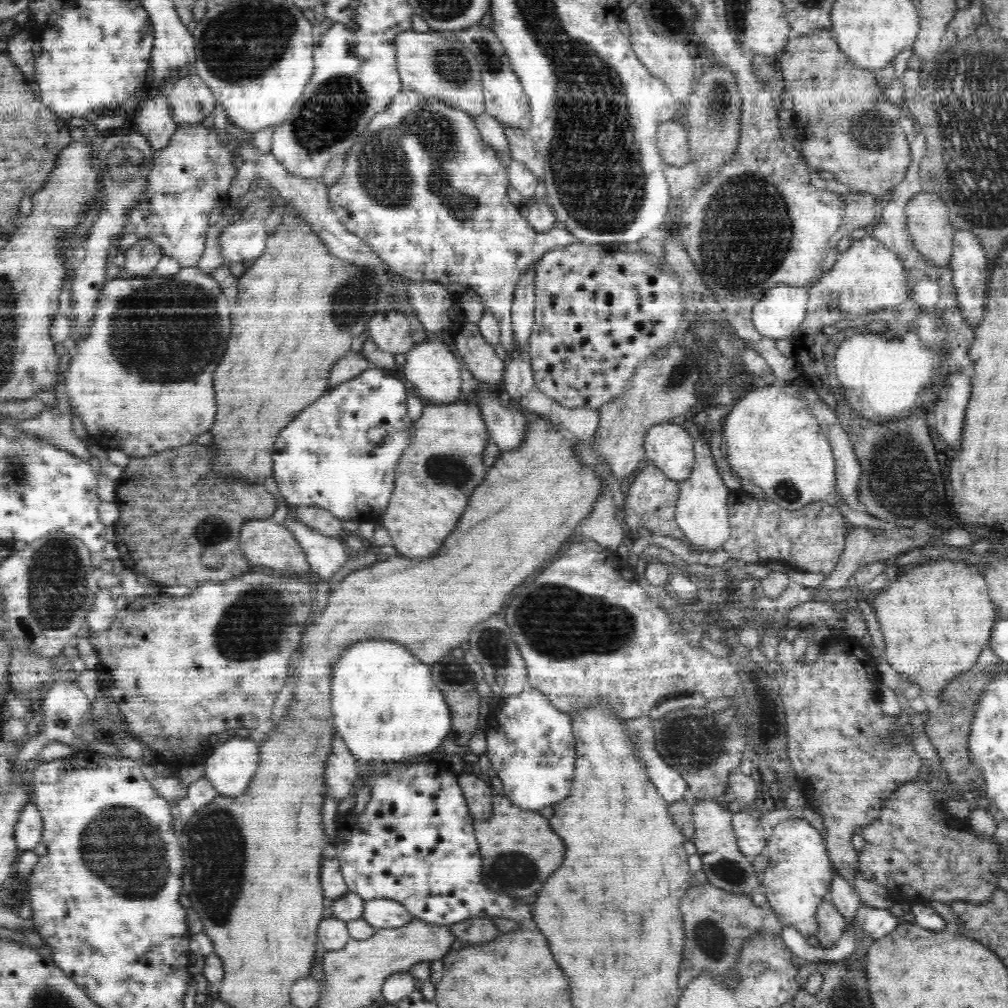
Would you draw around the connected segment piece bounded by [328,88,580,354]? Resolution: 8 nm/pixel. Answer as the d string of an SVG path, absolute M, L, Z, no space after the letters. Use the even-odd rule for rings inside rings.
M402 90L393 98L387 109L375 114L368 124L365 132L360 137L361 143L355 144L345 155L346 164L344 174L340 176L334 186L329 187L330 204L332 210L340 217L344 226L354 234L357 234L372 250L381 258L383 266L387 266L391 272L401 276L406 276L410 281L432 281L449 285L453 282L468 286L471 294L478 295L484 302L485 308L494 313L501 325L502 348L507 354L512 352L511 343L514 342L513 327L511 324L513 302L516 298L515 292L520 282L520 278L530 270L534 262L540 260L543 254L556 247L563 247L580 242L576 235L572 234L564 227L550 228L546 232L536 232L526 222L524 216L520 215L519 206L510 203L510 198L506 195L508 190L509 176L506 167L502 165L500 157L486 141L481 137L474 120L470 120L470 115L456 108L448 108L448 105L436 97L424 96L418 91Z

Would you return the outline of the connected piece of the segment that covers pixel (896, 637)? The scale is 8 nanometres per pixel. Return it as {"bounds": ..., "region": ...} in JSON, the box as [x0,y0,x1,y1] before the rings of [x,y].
{"bounds":[871,557,997,698],"region":[[[946,557],[922,560],[893,575],[886,587],[871,600],[883,641],[888,646],[885,648],[888,663],[906,680],[918,684],[926,694],[942,698],[942,690],[956,674],[977,666],[978,655],[989,646],[991,630],[997,621],[997,606],[988,594],[986,577],[978,573],[977,565],[953,562]]]}

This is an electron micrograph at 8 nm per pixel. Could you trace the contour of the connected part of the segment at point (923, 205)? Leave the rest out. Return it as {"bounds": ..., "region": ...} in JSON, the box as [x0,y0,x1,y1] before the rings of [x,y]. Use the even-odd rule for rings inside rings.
{"bounds":[905,191,955,268],"region":[[[922,191],[905,206],[907,226],[914,248],[934,266],[943,268],[951,264],[955,228],[949,223],[949,208],[936,191]]]}

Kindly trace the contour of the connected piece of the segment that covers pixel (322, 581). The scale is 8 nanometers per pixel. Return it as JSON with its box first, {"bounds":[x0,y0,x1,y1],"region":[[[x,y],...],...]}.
{"bounds":[284,512,348,608],"region":[[[290,512],[286,515],[284,526],[288,527],[297,542],[303,547],[306,558],[309,561],[310,571],[316,572],[319,576],[319,583],[314,585],[315,604],[320,608],[326,606],[326,590],[330,590],[329,578],[332,578],[348,560],[348,554],[340,541],[344,537],[332,538],[314,531],[309,526],[299,524],[291,518]]]}

